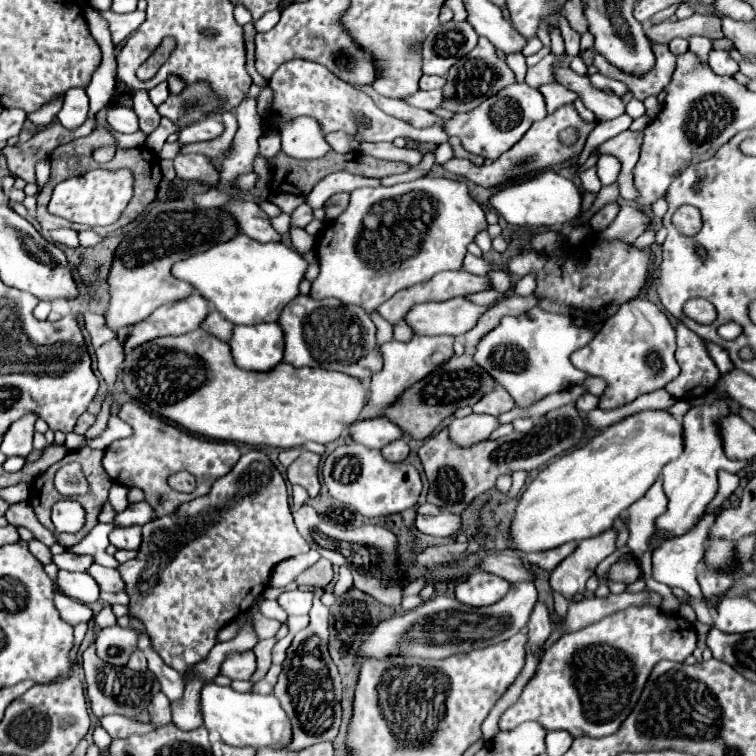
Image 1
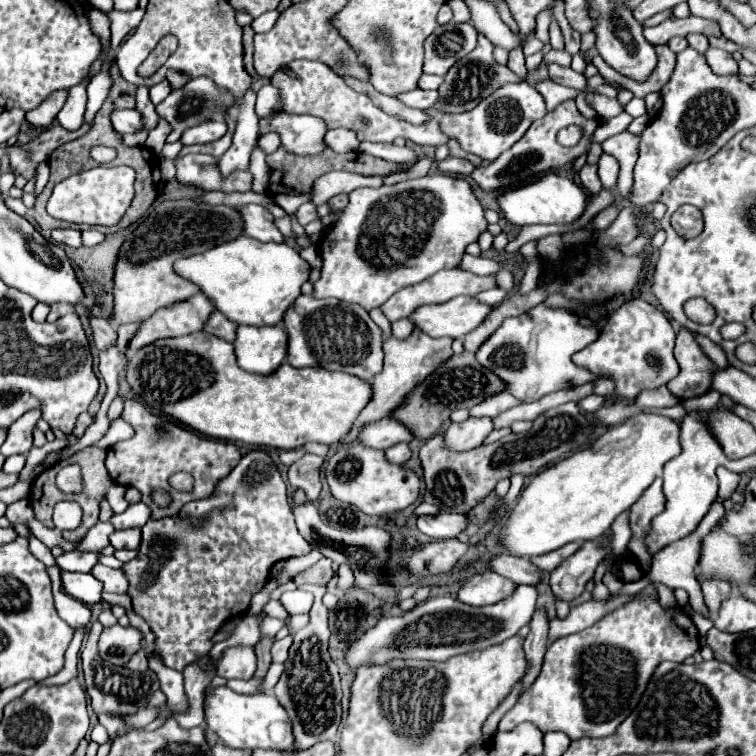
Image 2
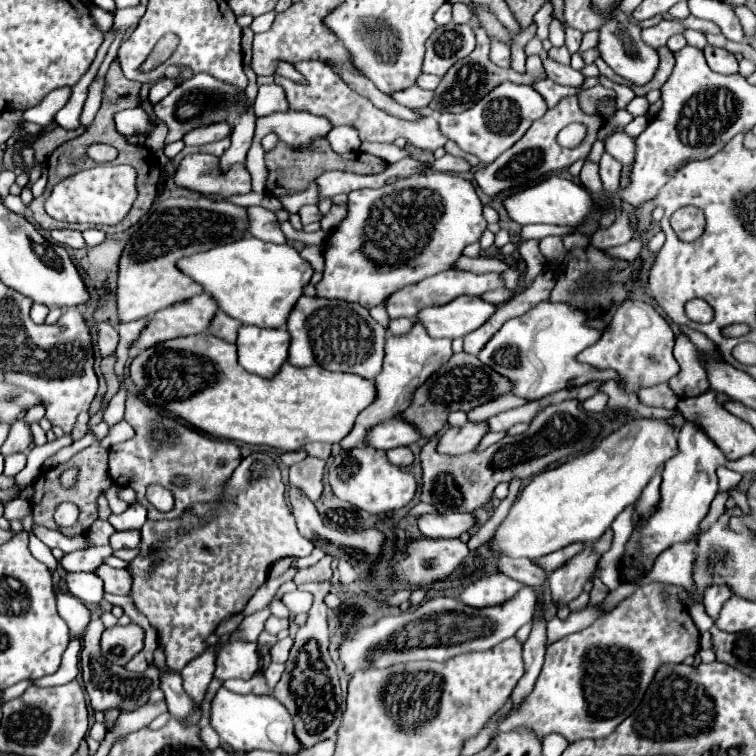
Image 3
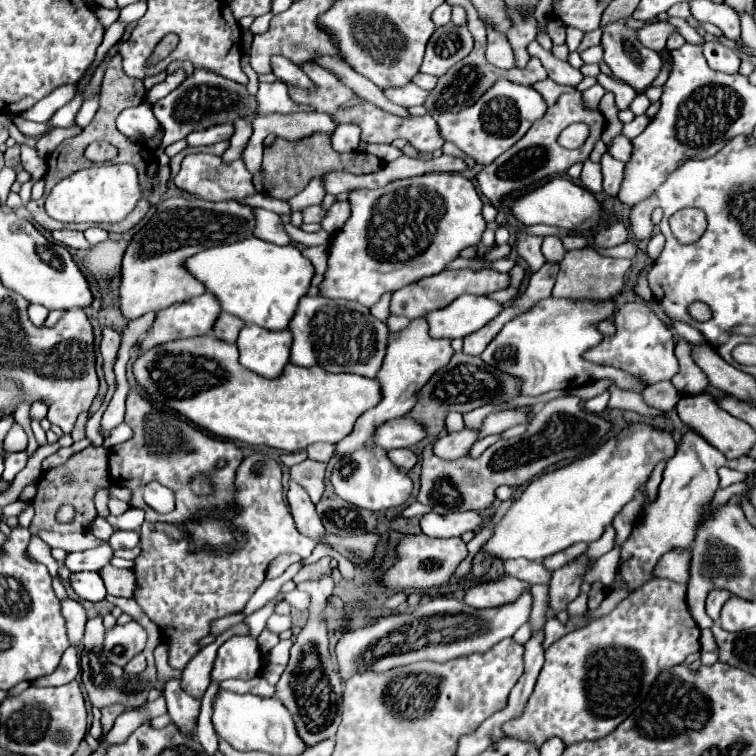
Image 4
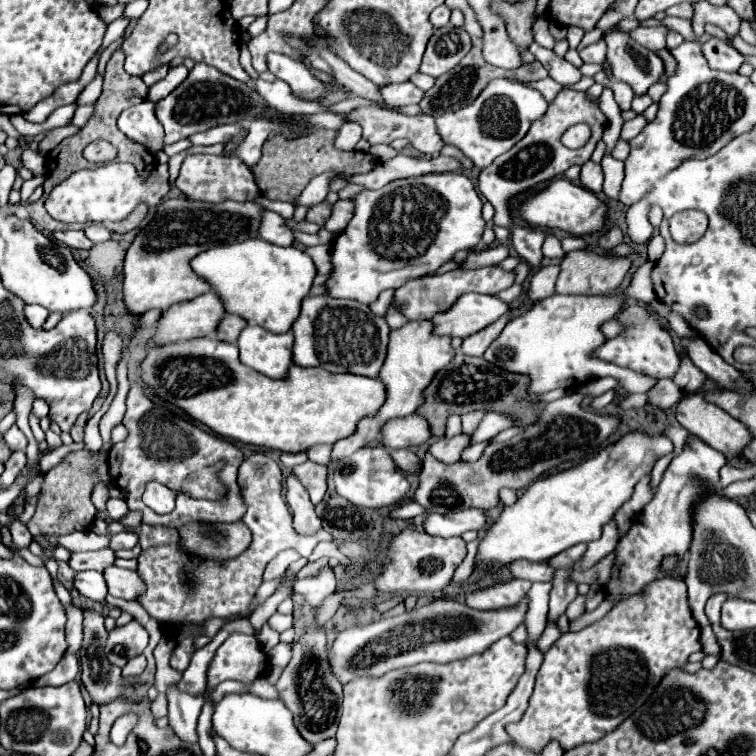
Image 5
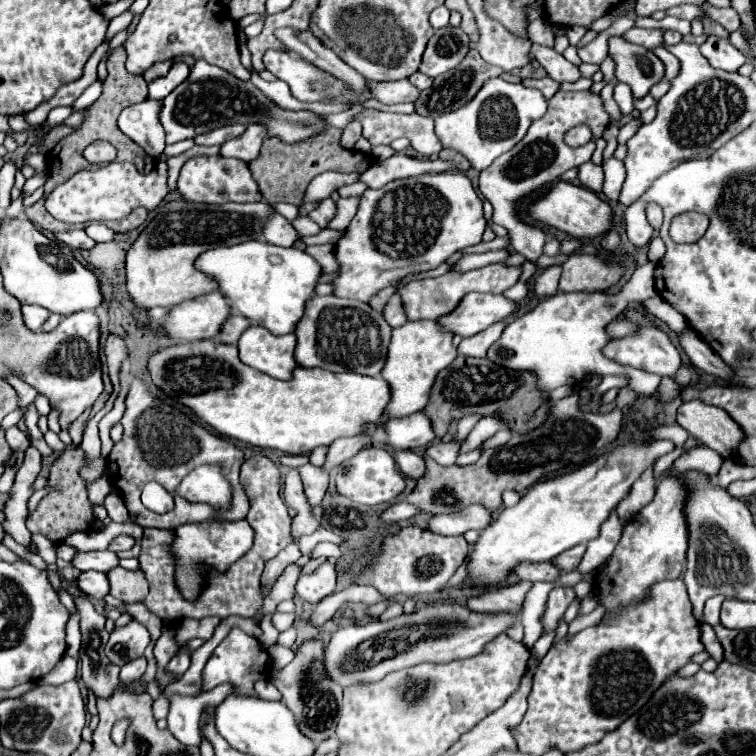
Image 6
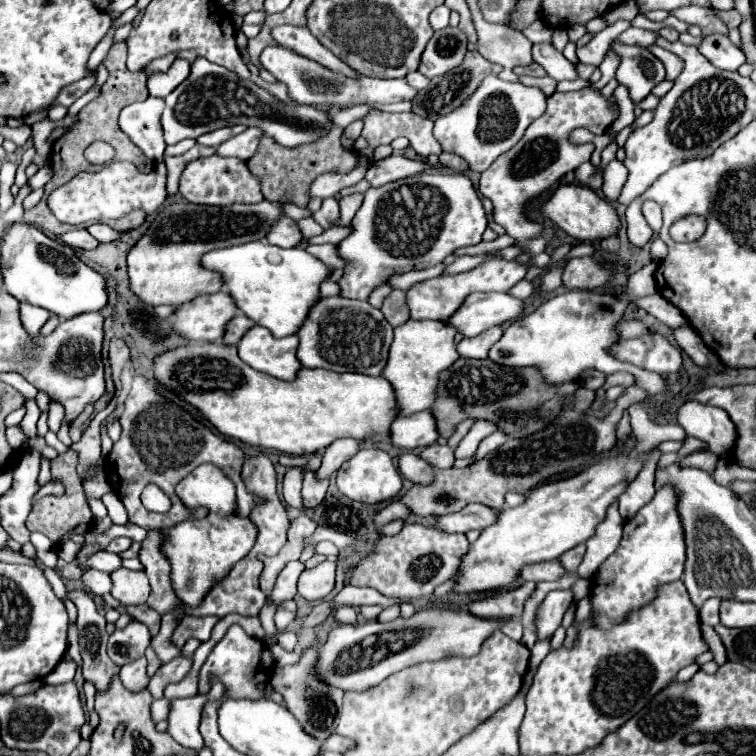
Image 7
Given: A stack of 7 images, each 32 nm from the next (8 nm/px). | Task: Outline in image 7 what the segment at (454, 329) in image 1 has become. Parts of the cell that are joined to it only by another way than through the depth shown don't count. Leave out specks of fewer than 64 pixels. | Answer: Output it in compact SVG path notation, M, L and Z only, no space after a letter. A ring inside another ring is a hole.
M474 292L446 324L464 332L464 336L478 336L492 326L518 320L522 312L524 300L520 298L504 292Z

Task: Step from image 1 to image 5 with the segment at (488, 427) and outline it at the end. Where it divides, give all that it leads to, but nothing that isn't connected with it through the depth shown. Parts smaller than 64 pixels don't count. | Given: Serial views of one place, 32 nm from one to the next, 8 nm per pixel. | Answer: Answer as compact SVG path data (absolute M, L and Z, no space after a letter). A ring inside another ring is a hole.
M458 434L454 438L438 438L436 442L430 444L428 452L436 460L442 460L442 464L452 464L460 460L460 454L468 446L468 442L470 442L470 436L464 436L464 434Z

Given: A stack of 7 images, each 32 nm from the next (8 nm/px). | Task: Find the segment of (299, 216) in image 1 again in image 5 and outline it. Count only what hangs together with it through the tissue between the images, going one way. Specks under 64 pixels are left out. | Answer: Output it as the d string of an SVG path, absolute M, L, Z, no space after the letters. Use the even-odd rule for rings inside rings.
M324 200L324 202L320 202L320 204L316 204L316 206L312 206L312 208L308 210L306 220L316 222L318 226L324 226L324 222L330 218L330 214L332 214L332 204Z

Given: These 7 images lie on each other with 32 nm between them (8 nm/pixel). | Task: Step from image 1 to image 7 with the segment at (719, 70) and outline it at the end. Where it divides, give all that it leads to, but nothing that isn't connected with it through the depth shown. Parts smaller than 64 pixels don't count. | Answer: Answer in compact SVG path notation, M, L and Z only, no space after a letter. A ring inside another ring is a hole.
M710 34L702 38L702 44L698 50L716 66L722 70L738 70L744 62L746 56L744 52L730 42L728 36L724 34Z

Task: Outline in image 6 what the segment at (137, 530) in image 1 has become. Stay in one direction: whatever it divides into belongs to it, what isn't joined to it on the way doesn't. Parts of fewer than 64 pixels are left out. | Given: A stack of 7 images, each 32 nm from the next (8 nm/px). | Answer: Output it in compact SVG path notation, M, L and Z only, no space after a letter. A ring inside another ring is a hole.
M116 536L112 542L110 542L110 550L112 552L120 552L120 550L130 550L134 546L134 538L132 536Z

